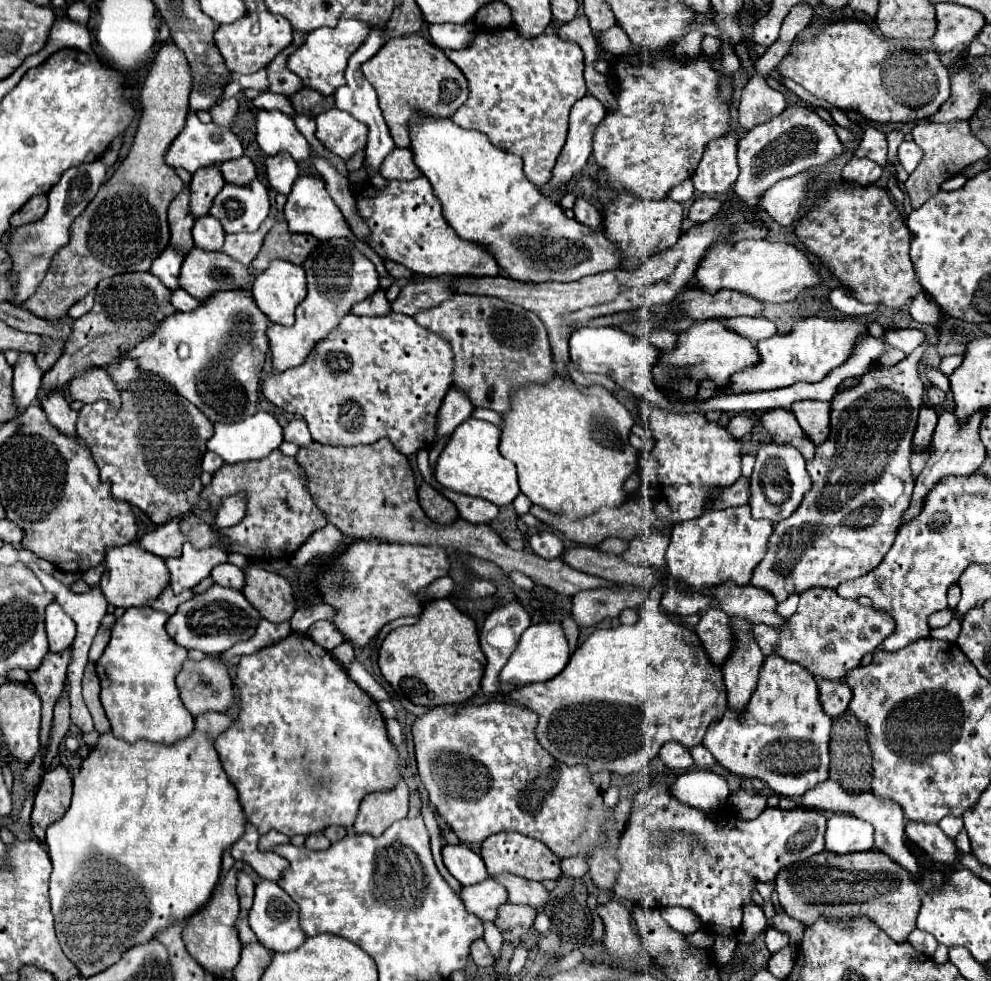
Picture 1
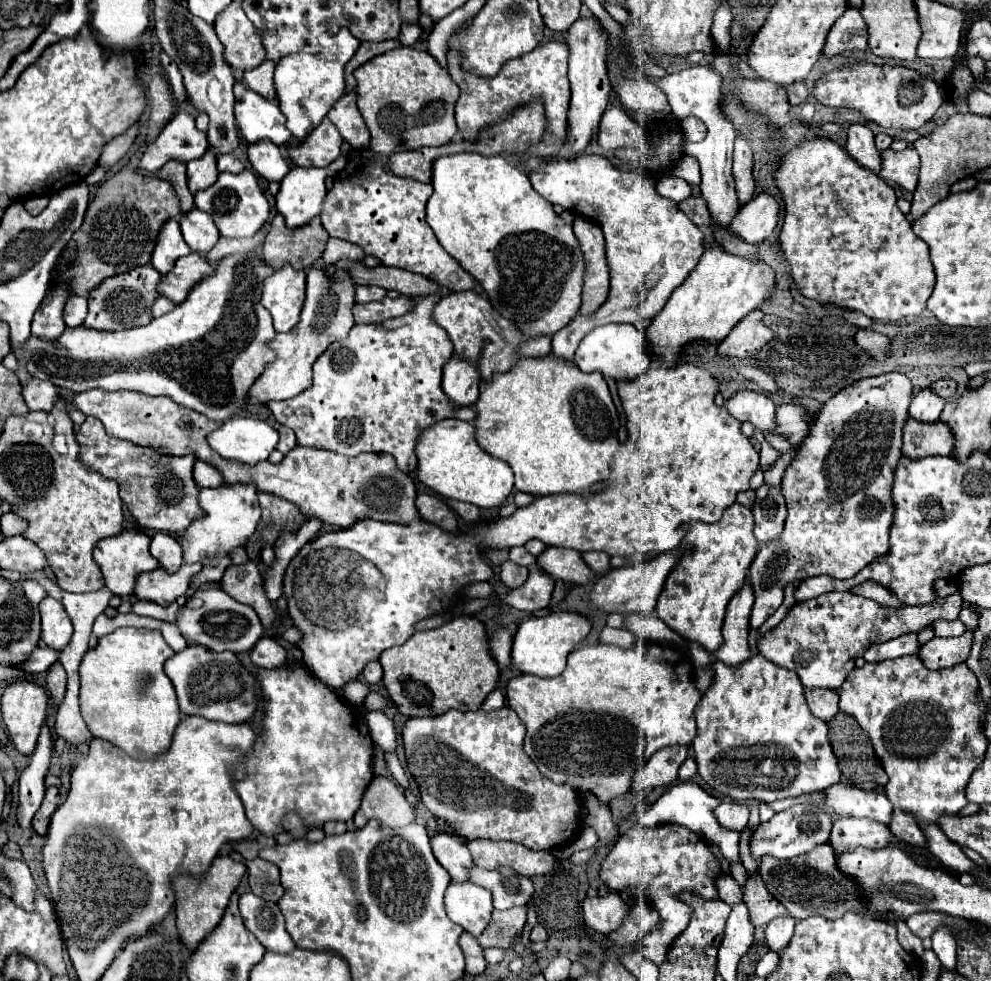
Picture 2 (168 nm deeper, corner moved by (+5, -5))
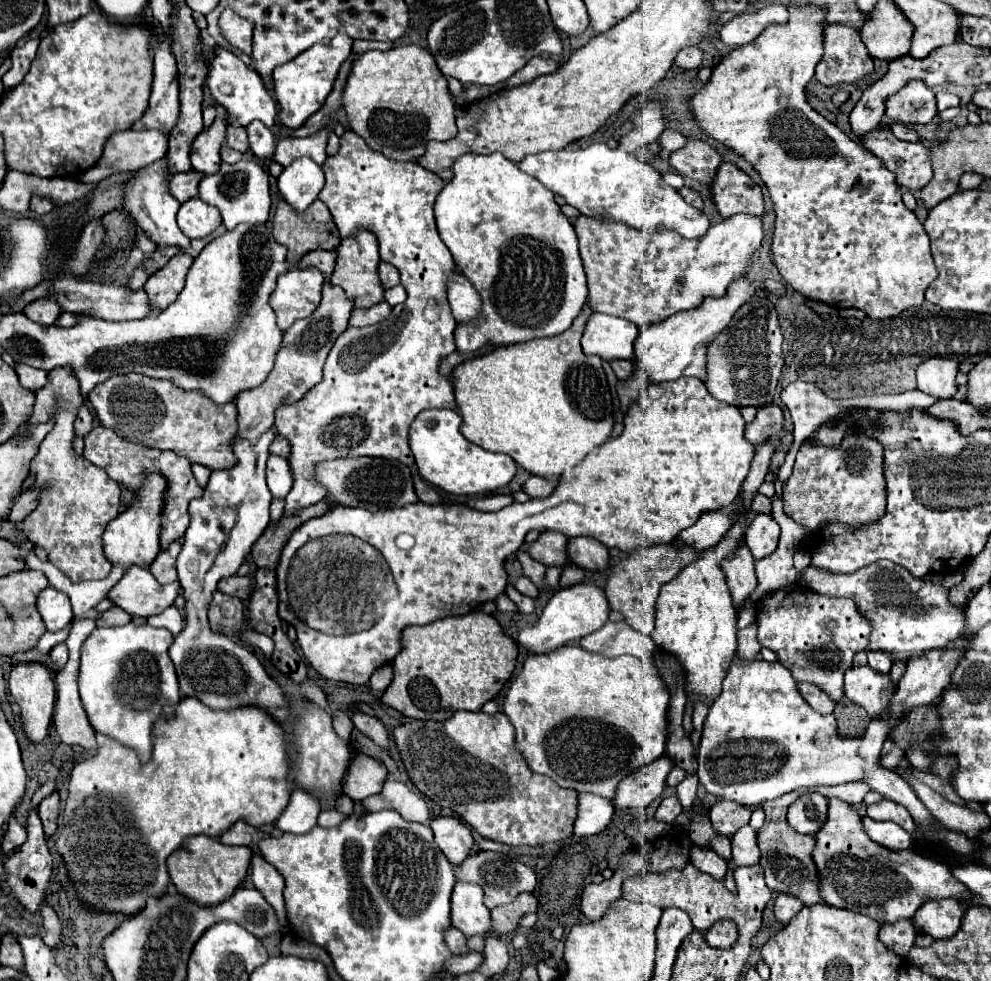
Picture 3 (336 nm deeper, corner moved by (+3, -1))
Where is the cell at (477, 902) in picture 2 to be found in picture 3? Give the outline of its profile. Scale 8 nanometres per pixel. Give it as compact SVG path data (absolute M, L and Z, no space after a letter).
M458 880L452 890L452 926L466 934L488 932L490 910L484 904L484 890L478 884L468 884Z

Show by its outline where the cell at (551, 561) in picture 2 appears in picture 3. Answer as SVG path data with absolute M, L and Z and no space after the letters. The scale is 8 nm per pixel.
M542 532L540 538L526 546L526 552L544 566L568 566L568 538L560 532Z

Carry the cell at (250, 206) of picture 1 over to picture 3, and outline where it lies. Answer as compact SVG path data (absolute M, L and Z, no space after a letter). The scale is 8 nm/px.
M240 160L236 164L222 164L218 174L204 176L198 186L198 196L210 206L216 206L222 214L226 230L234 230L238 224L264 224L270 216L270 186L268 176L258 162Z

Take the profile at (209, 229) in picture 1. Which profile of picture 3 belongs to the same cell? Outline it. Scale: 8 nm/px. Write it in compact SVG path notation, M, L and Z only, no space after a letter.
M192 198L178 210L178 226L188 238L206 238L222 224L220 212L206 202Z

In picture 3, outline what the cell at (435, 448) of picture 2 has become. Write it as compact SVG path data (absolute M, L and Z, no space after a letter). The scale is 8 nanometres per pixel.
M432 408L416 416L416 420L410 426L410 450L416 458L416 466L422 478L434 486L440 486L450 494L488 494L508 486L516 474L516 462L506 454L494 454L472 444L470 440L464 438L464 434L460 432L460 426L462 426L462 418L458 416L456 410L448 410L448 408L442 408L442 410Z

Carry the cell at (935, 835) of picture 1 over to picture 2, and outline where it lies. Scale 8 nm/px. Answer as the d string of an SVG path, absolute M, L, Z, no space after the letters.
M892 812L890 818L890 830L894 832L894 836L898 836L898 840L912 844L912 846L926 846L926 840L922 836L922 830L916 826L916 820L906 814L906 812Z

